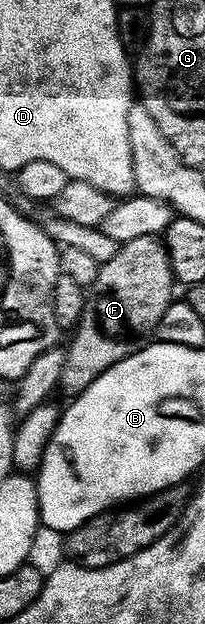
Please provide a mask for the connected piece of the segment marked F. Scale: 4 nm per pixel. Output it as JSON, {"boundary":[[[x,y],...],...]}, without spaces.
{"boundary":[[[159,236],[136,237],[133,241],[121,244],[114,257],[99,266],[97,278],[85,298],[84,308],[73,330],[74,335],[66,345],[58,386],[61,393],[63,391],[67,397],[79,395],[106,369],[139,351],[153,336],[162,314],[173,302],[173,289],[176,289],[175,275],[170,265],[168,251]]]}

